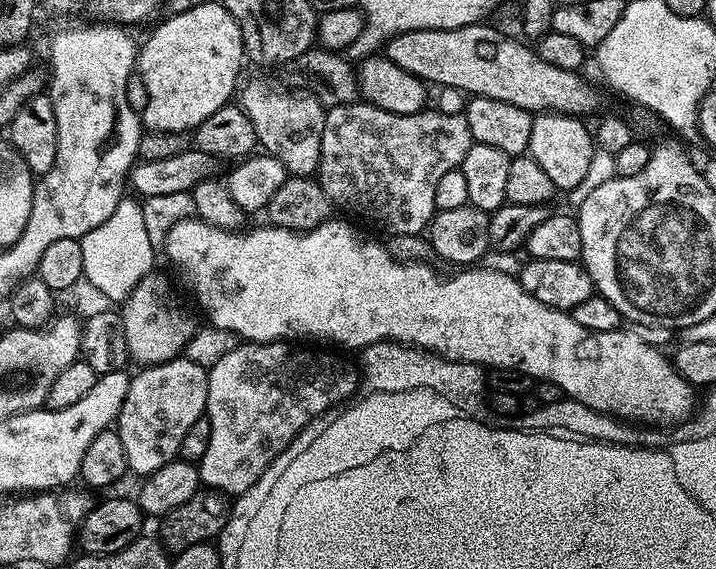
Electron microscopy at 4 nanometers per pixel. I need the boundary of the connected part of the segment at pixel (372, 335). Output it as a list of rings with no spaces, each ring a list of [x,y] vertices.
[[[189,218],[175,221],[166,239],[169,258],[188,275],[196,300],[209,316],[210,324],[232,331],[241,341],[284,342],[296,338],[292,336],[313,336],[320,340],[325,336],[336,344],[357,350],[370,344],[399,342],[449,360],[462,360],[492,370],[513,368],[532,376],[536,382],[554,382],[554,386],[562,386],[567,399],[577,400],[593,412],[649,429],[680,424],[695,408],[697,411],[697,389],[650,341],[625,330],[586,330],[586,326],[574,322],[571,314],[559,312],[526,294],[519,279],[504,272],[472,266],[443,280],[424,264],[399,264],[378,241],[367,240],[358,229],[339,218],[299,234],[289,228],[267,227],[253,232],[228,232],[210,226],[205,220]]]

